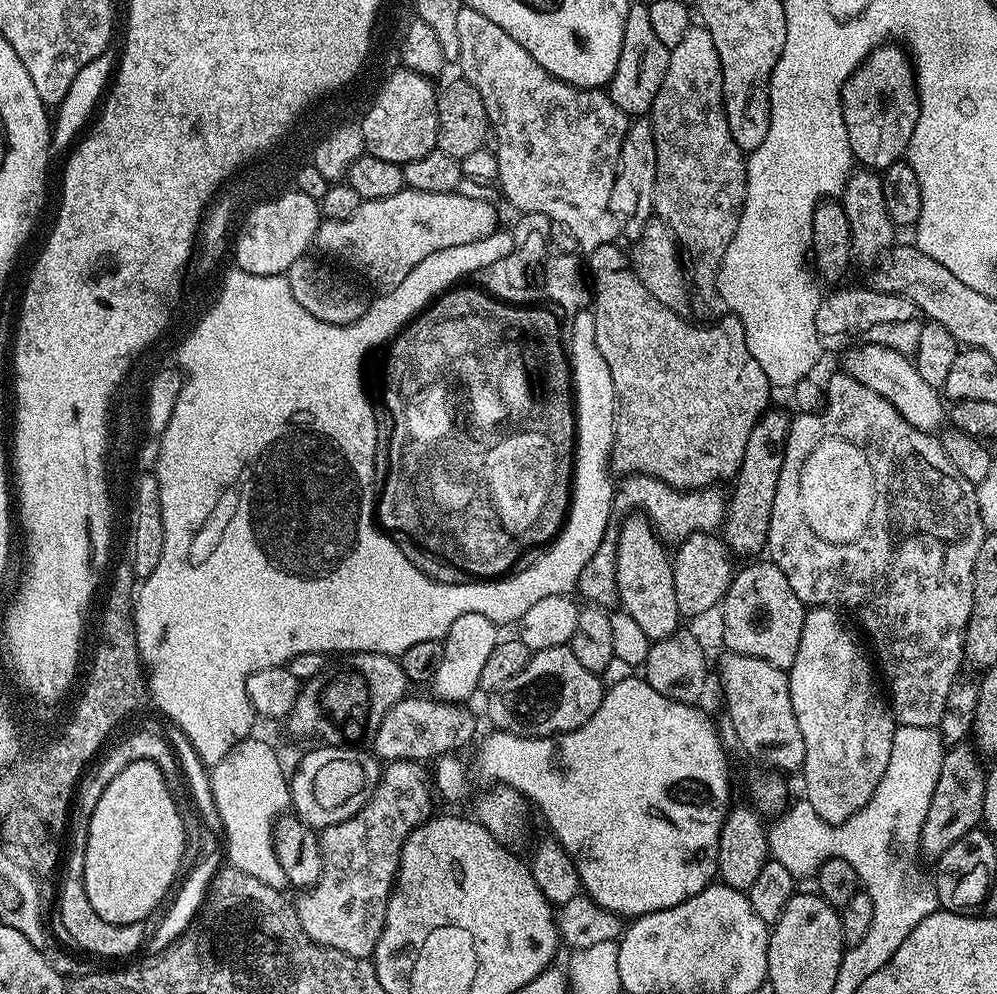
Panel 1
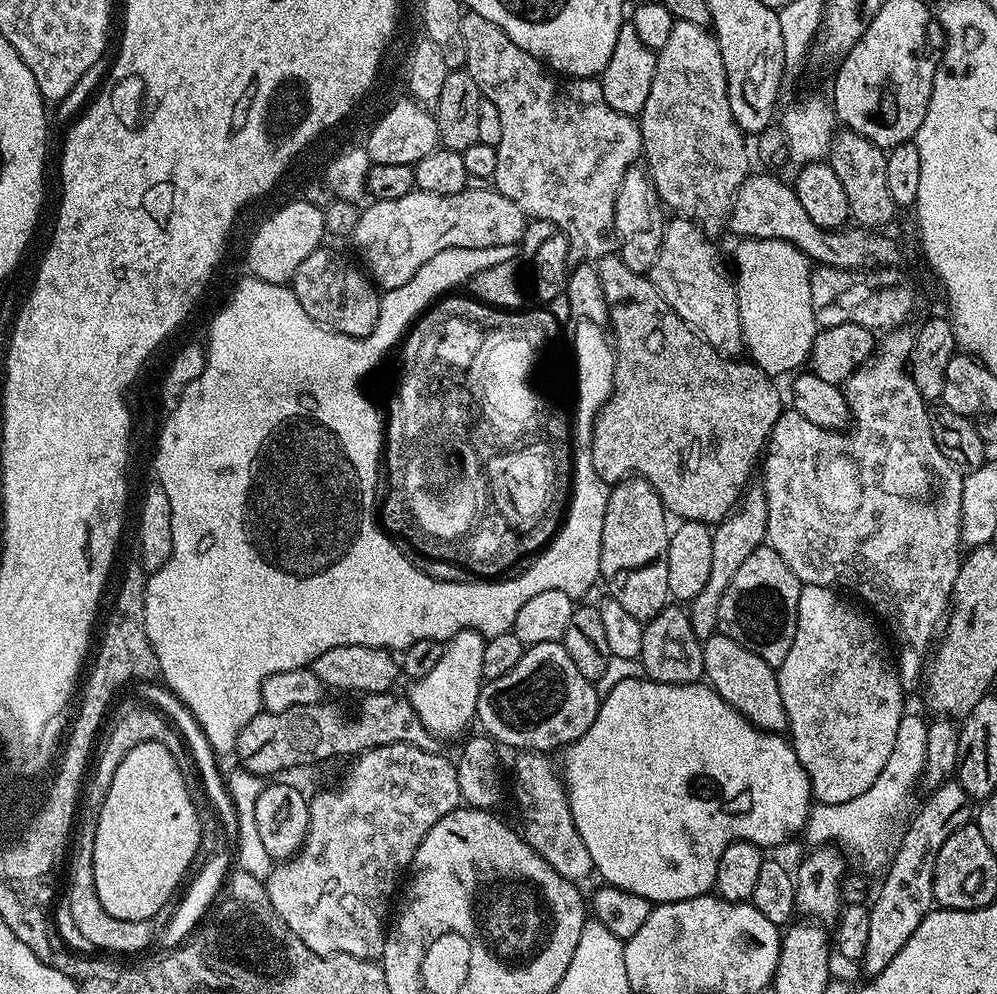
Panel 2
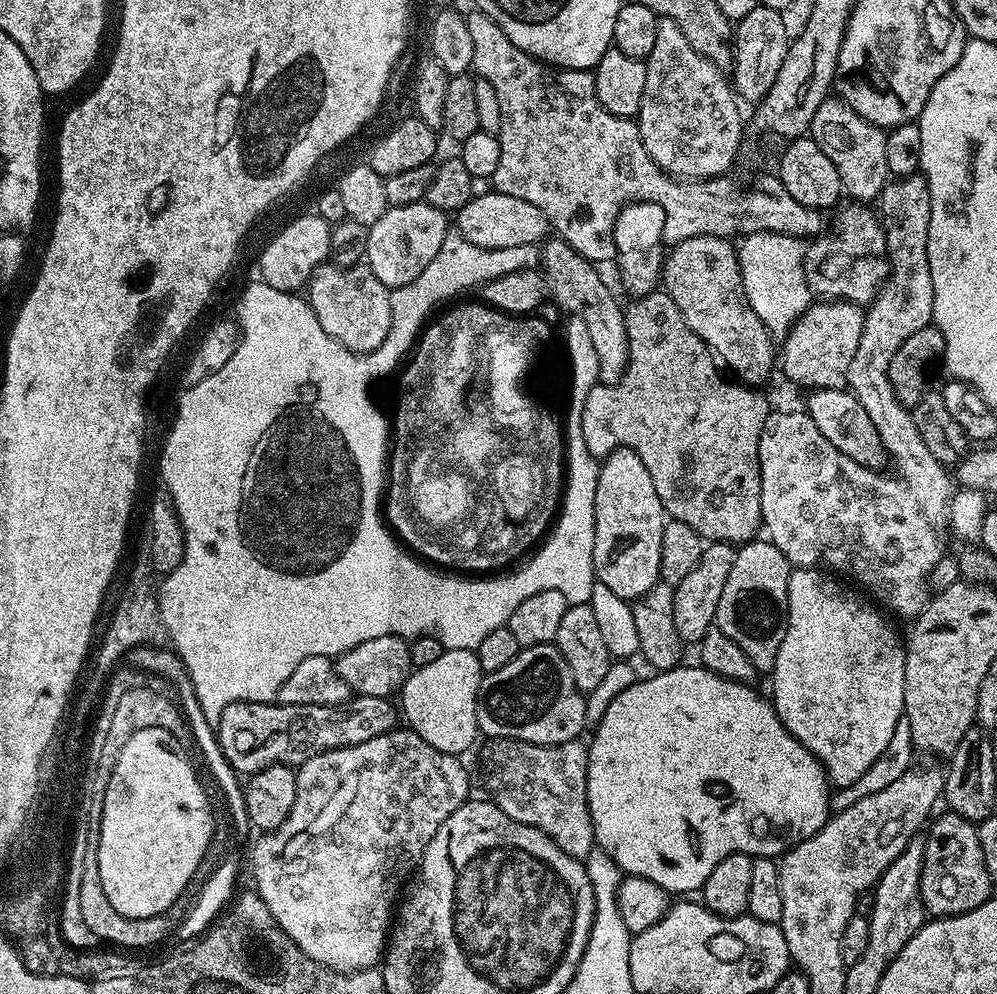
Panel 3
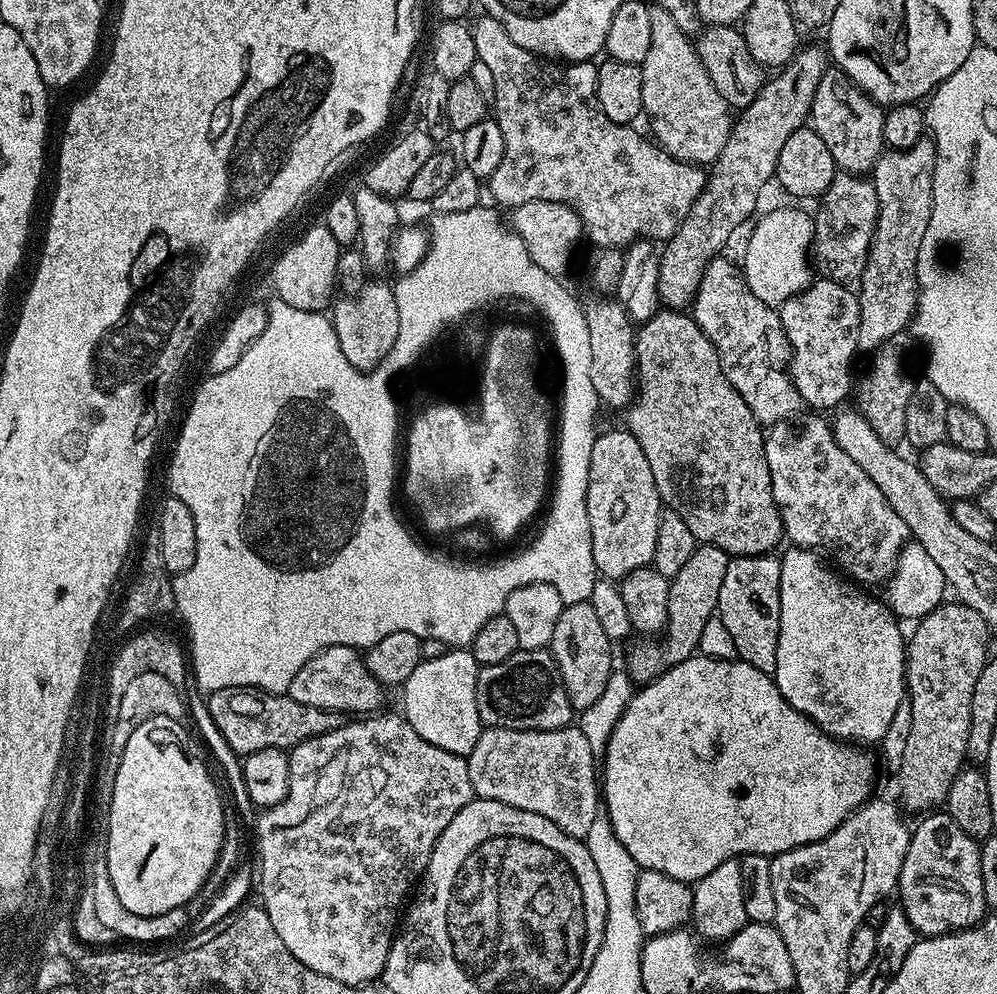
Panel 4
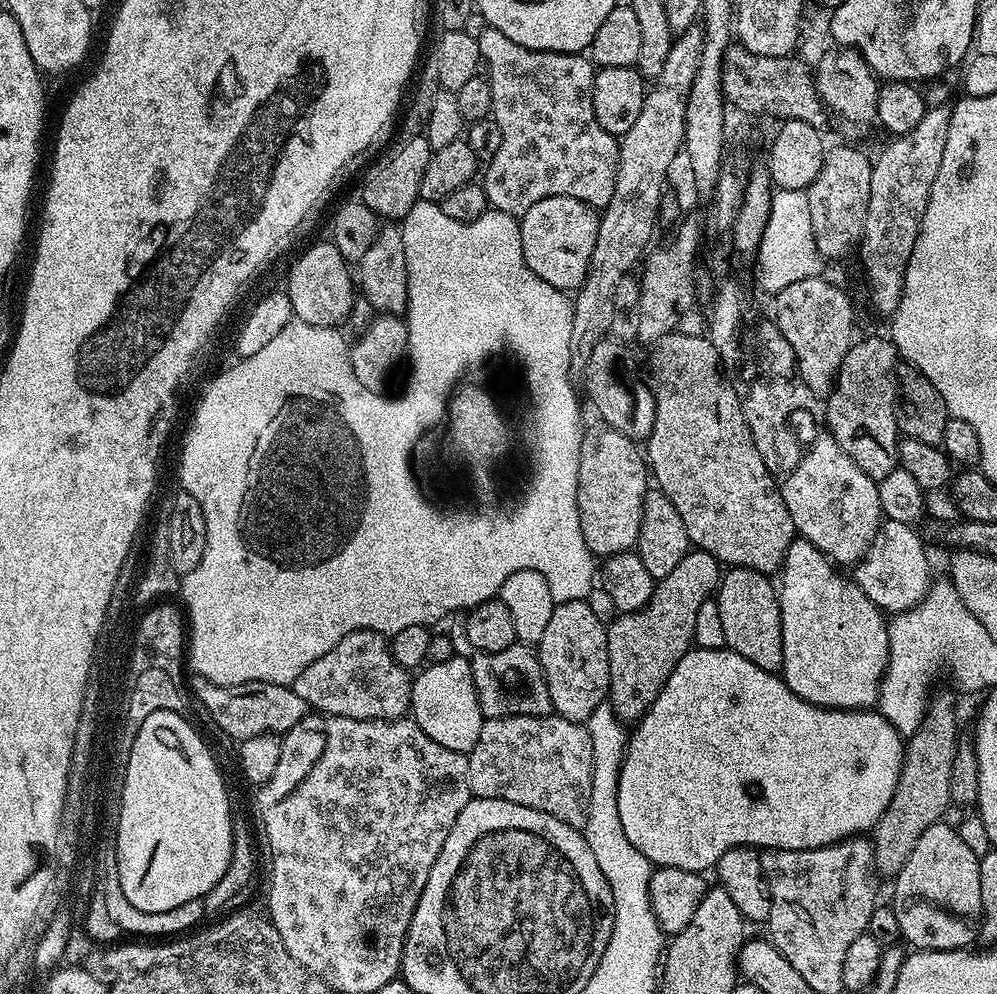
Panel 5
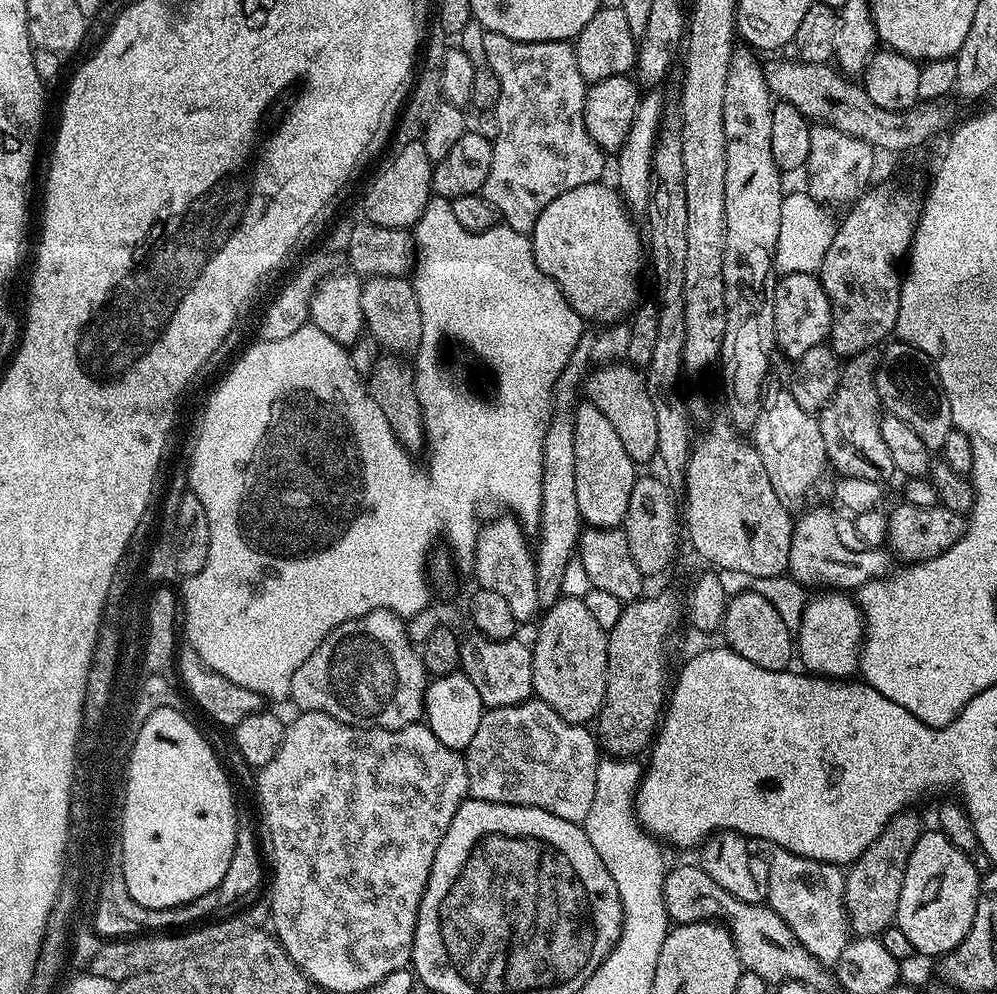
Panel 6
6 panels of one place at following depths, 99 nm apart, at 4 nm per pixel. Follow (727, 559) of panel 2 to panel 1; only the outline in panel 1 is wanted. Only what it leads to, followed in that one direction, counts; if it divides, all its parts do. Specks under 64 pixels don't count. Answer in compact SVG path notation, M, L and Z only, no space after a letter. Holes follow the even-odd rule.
M769 410L760 415L754 430L750 430L750 438L746 438L746 454L742 454L742 466L731 481L732 496L730 492L722 525L722 539L737 557L752 558L755 552L765 551L770 514L774 510L774 494L778 494L778 474L782 474L789 423L789 413Z

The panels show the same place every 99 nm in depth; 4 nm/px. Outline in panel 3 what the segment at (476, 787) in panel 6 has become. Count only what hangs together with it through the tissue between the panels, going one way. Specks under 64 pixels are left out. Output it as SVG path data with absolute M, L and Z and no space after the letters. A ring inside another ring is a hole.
M492 738L487 741L480 760L484 763L484 788L493 804L499 806L514 822L534 826L542 830L559 848L574 859L587 858L596 842L592 829L590 806L586 794L588 781L588 750L580 740L561 744L531 744L521 740L502 740Z

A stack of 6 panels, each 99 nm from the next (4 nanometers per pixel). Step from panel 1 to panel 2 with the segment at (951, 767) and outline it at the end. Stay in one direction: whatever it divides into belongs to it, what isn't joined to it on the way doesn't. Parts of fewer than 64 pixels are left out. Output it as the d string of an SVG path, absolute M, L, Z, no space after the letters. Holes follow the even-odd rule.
M947 780L929 793L930 798L909 819L901 833L901 841L891 863L885 871L880 889L875 889L871 901L870 938L866 941L866 954L862 961L865 977L882 974L898 955L898 950L910 942L910 934L918 930L929 912L934 908L934 866L943 842L954 830L971 821L974 808L972 799L954 780Z

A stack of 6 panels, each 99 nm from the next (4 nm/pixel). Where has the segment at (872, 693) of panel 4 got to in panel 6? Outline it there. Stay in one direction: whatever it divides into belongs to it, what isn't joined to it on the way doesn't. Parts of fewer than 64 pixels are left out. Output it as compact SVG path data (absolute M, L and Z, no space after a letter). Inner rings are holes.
M824 590L817 600L809 599L805 603L794 632L794 648L798 660L805 664L803 667L809 673L829 678L852 678L860 667L863 634L864 621L855 599L840 590Z

